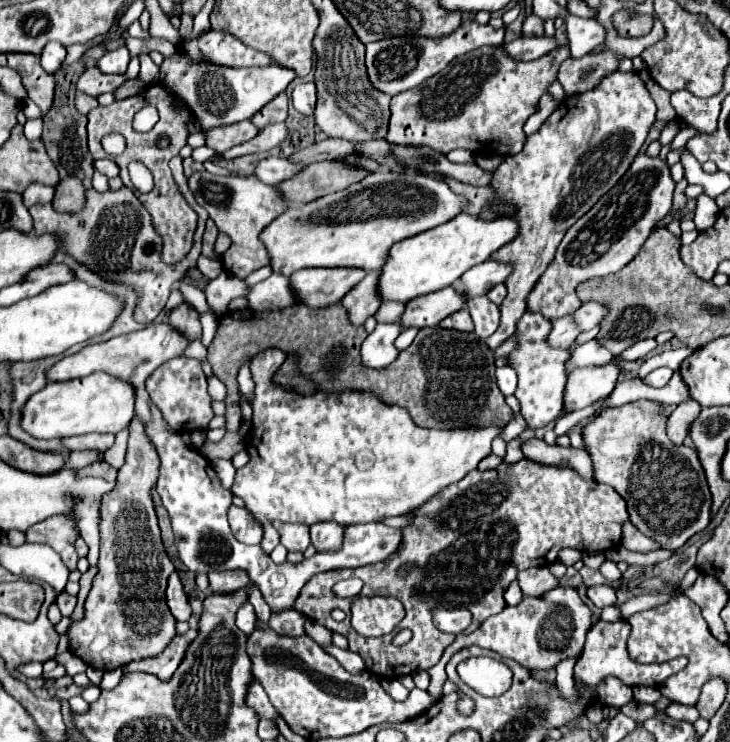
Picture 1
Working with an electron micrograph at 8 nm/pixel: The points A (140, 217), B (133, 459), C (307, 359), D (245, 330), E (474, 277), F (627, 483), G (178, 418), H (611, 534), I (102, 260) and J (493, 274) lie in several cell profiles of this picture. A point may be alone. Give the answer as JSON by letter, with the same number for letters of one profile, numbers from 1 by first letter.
{"A":1,"B":2,"C":3,"D":3,"E":4,"F":5,"G":6,"H":7,"I":1,"J":4}

